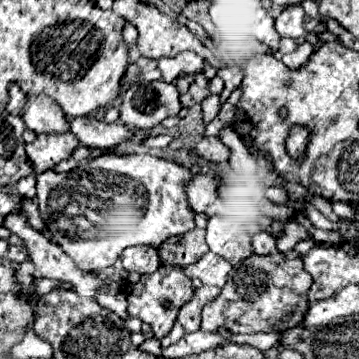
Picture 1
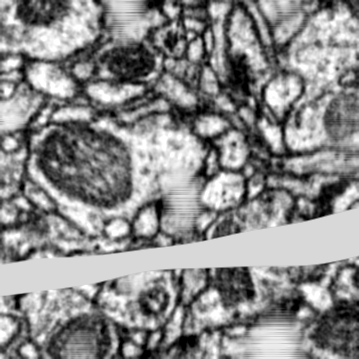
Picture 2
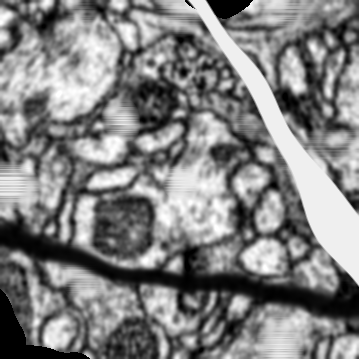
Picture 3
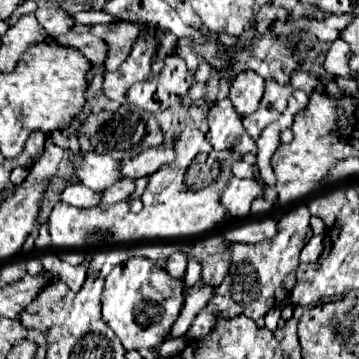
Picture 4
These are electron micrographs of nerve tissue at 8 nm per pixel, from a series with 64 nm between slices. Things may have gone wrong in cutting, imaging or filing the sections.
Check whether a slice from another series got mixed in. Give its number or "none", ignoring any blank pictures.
none

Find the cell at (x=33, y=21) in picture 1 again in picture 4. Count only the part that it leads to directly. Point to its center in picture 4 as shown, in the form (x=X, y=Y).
(x=42, y=95)

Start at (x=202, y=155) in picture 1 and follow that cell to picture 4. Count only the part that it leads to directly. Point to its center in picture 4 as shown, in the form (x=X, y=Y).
(x=239, y=169)

